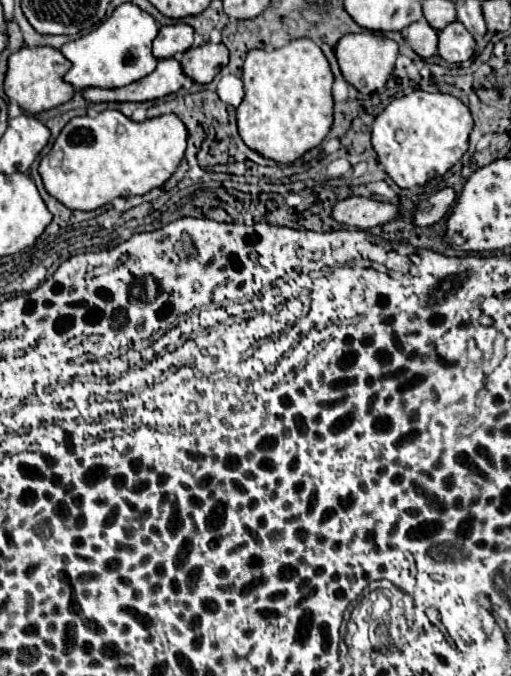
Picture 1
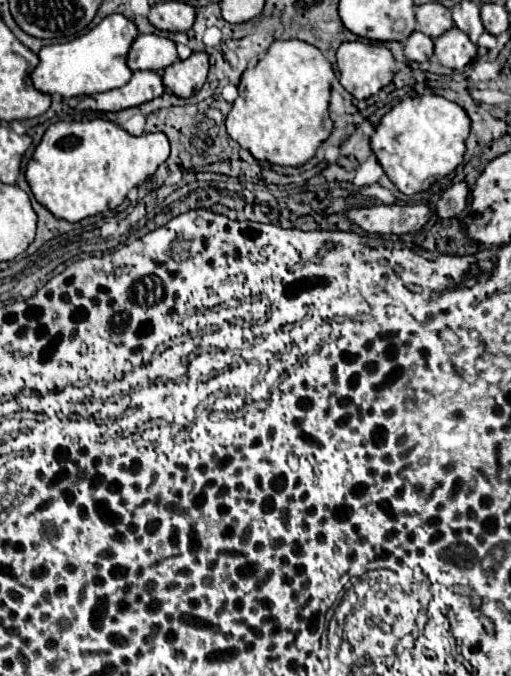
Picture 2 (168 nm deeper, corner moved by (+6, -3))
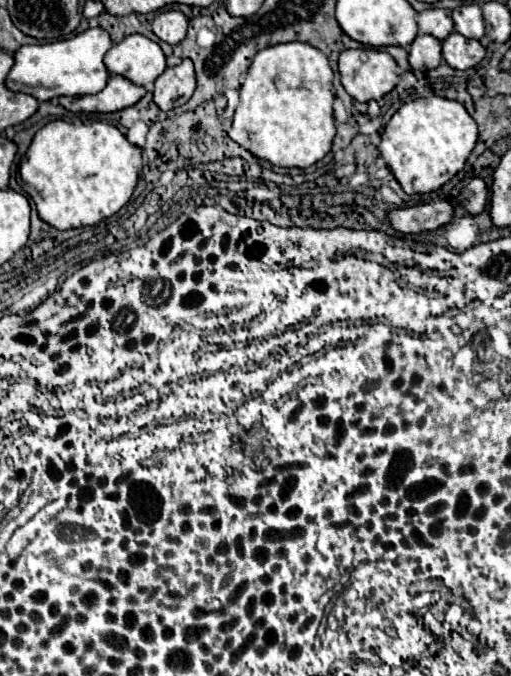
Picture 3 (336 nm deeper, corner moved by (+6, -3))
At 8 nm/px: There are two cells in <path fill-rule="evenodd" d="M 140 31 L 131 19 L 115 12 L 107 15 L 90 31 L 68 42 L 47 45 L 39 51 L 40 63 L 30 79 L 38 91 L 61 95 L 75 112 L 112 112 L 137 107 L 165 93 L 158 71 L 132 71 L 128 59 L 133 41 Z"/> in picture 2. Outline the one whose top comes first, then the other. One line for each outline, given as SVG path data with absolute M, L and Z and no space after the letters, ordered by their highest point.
M115 12L107 15L101 23L95 25L90 31L76 37L68 42L62 41L60 44L47 45L39 51L40 63L36 70L33 70L30 79L38 91L47 93L51 96L54 93L61 95L62 98L73 98L82 95L94 95L104 93L104 91L116 90L124 87L133 77L132 68L129 68L128 59L133 41L137 38L140 31L131 19Z
M135 71L129 83L116 90L94 95L66 98L65 103L75 112L112 112L137 107L165 93L162 74L158 71Z

